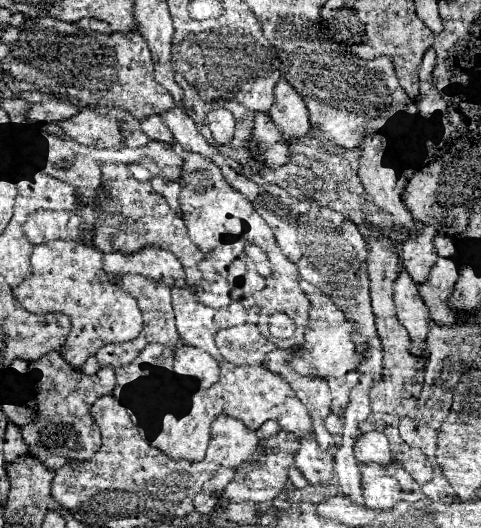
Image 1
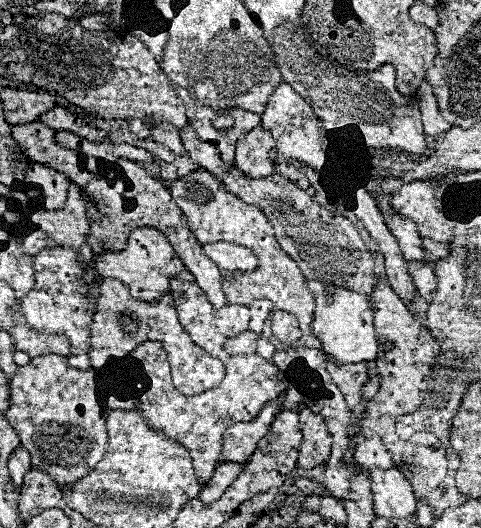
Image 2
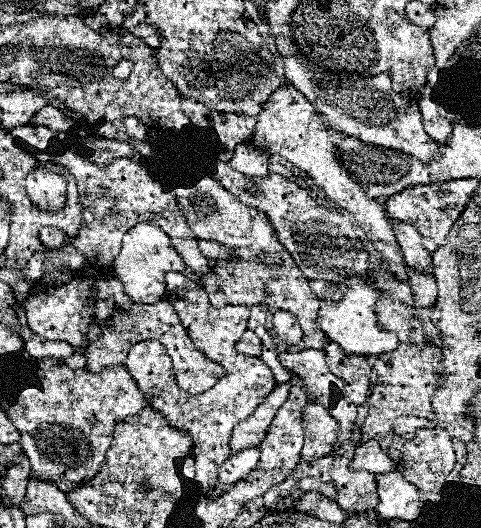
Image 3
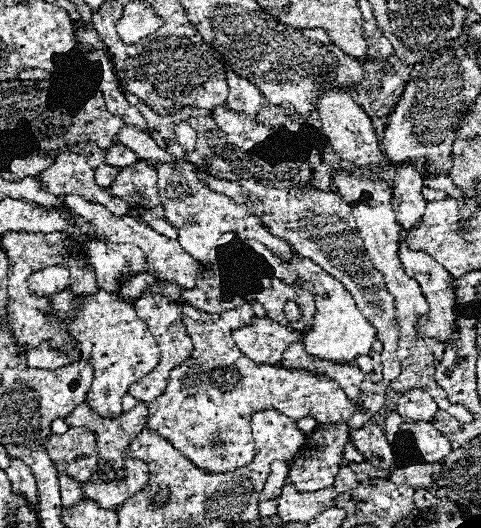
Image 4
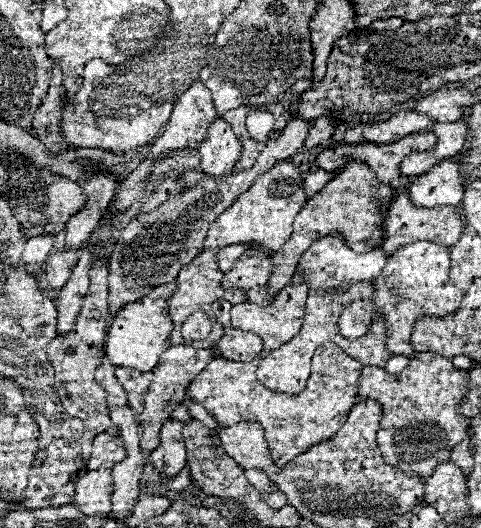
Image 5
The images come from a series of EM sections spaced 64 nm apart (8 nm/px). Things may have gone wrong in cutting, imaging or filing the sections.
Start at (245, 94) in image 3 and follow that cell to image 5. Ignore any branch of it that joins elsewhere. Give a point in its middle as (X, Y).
(257, 56)

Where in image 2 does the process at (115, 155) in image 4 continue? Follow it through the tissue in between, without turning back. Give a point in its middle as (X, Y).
(167, 135)

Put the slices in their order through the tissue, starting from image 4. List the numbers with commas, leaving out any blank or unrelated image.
4, 1, 5, 2, 3

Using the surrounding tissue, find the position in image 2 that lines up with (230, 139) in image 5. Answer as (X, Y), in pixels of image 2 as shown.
(250, 139)

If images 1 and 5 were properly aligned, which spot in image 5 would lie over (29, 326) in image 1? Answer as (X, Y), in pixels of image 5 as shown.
(451, 326)

